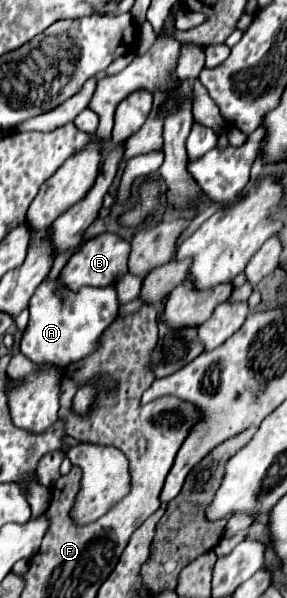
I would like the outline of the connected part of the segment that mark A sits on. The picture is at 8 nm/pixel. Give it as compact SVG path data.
M46 280L34 290L28 308L30 322L24 332L20 352L36 364L50 362L66 368L70 362L80 362L98 350L100 336L116 320L120 302L114 284L70 292L68 288L60 286L58 280Z

